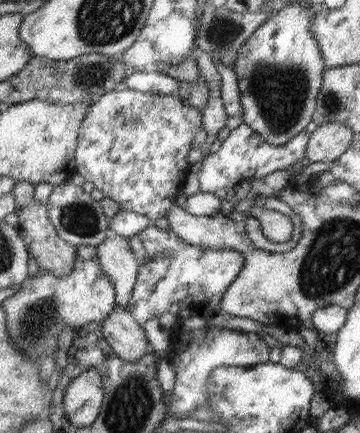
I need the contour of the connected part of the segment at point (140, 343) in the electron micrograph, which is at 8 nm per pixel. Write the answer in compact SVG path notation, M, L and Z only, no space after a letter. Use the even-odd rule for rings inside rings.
M114 306L102 322L102 335L118 358L136 361L150 351L145 329L124 306Z

